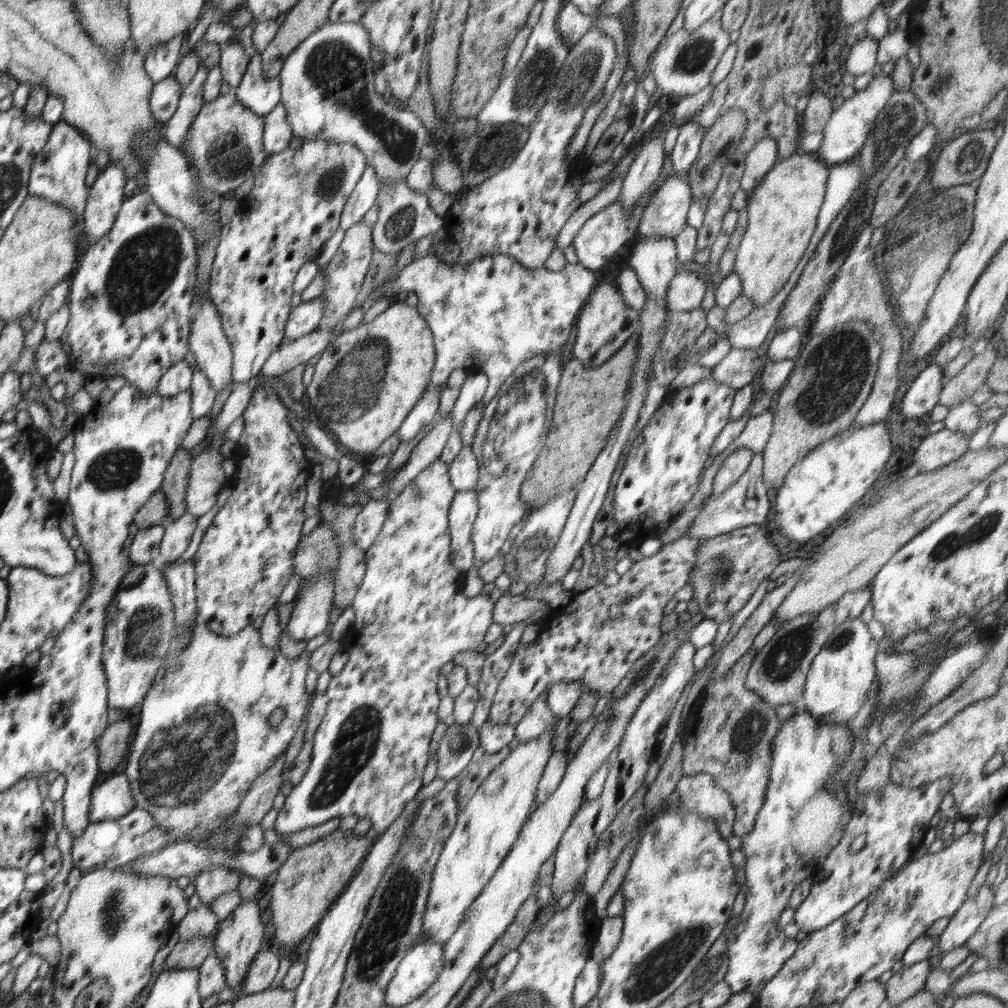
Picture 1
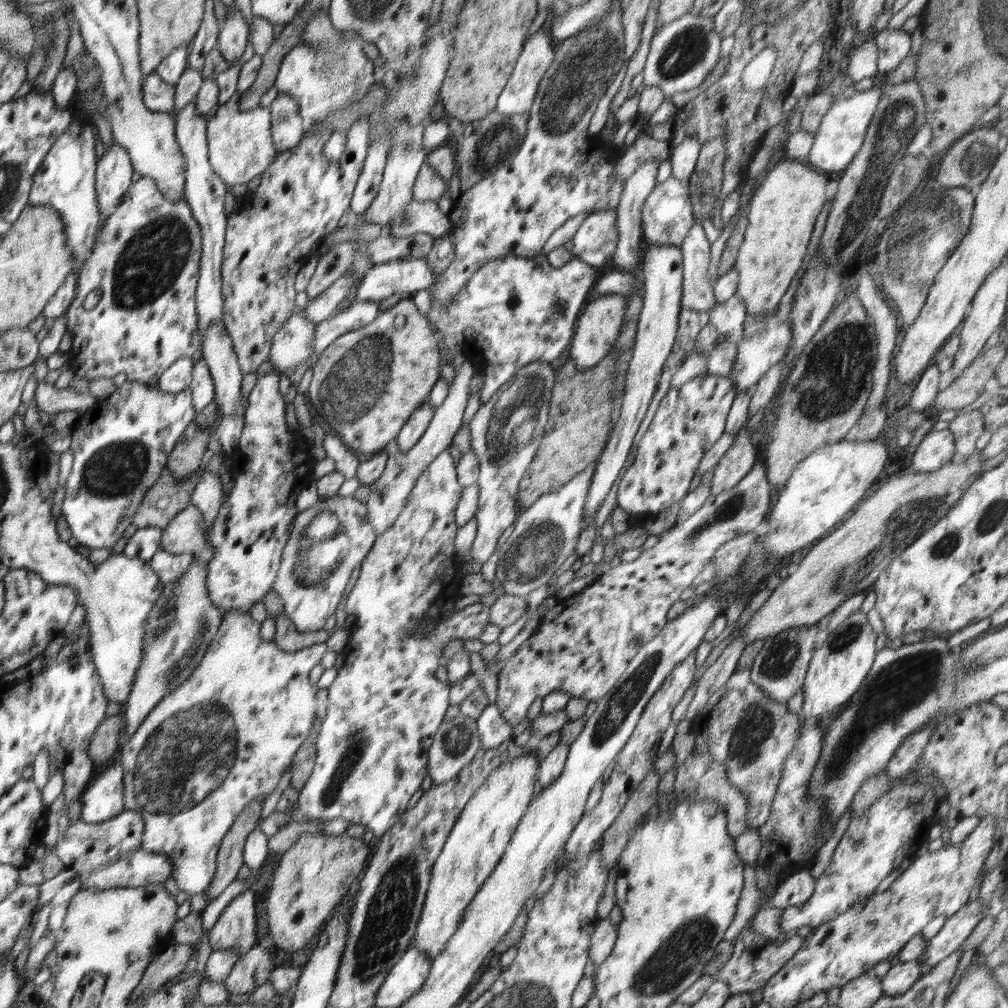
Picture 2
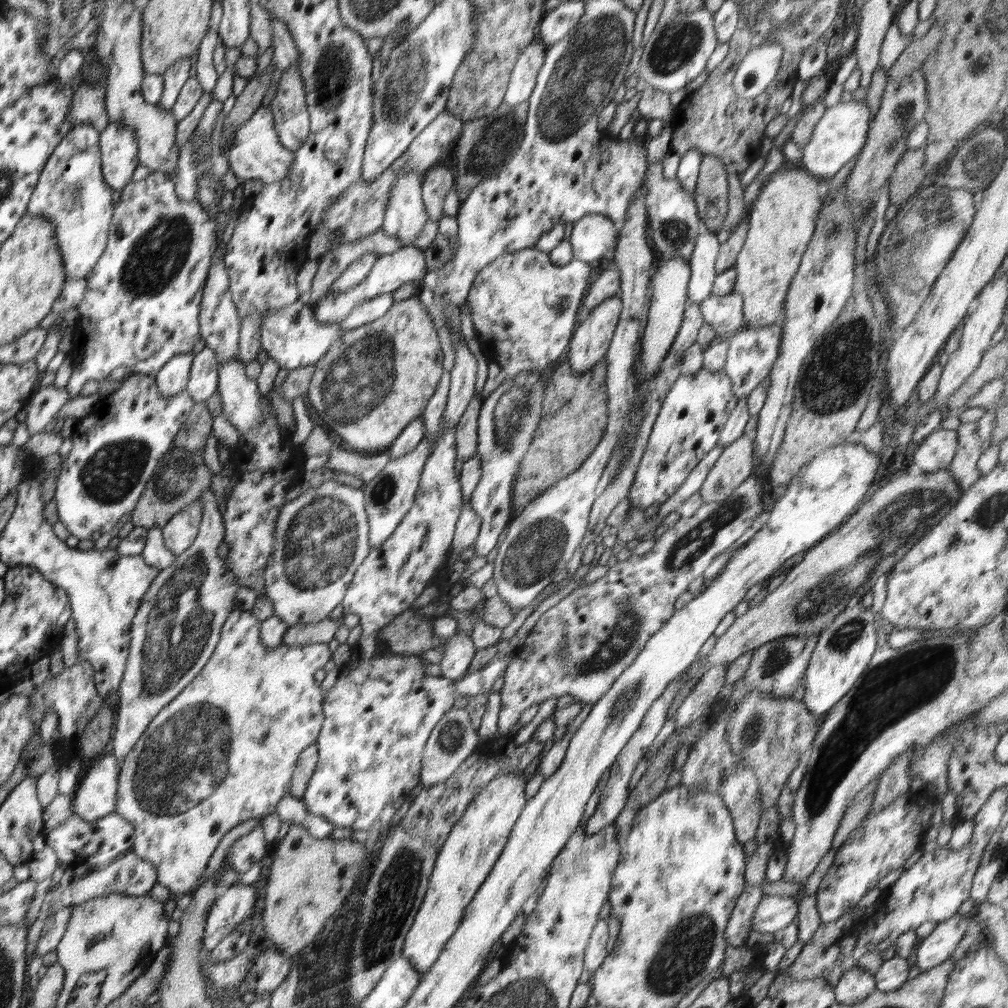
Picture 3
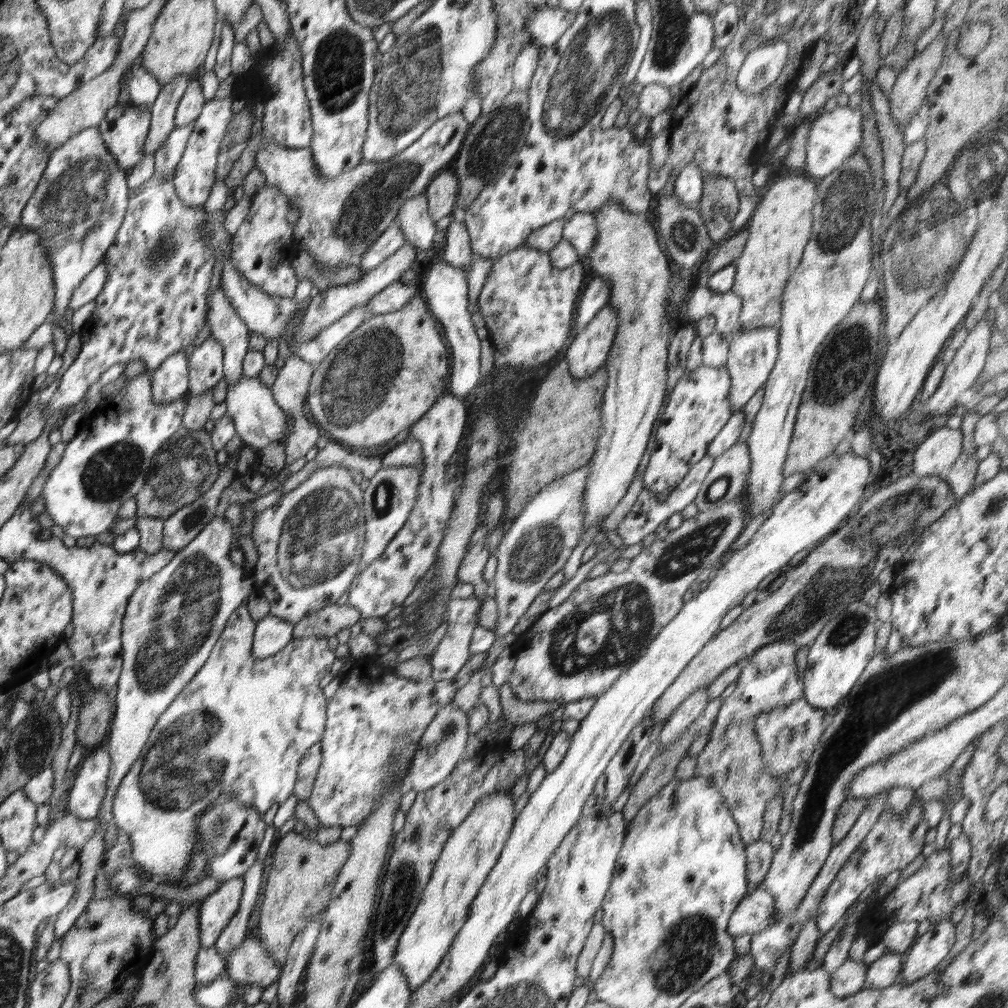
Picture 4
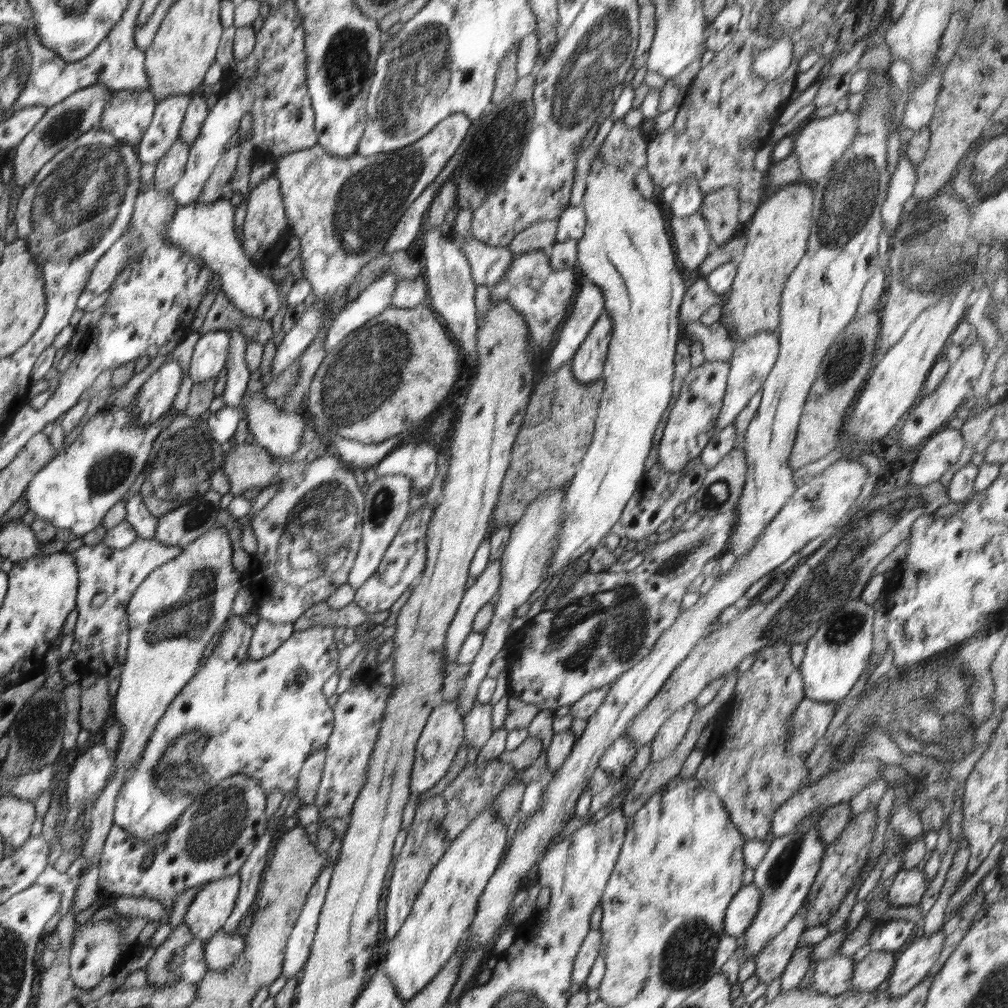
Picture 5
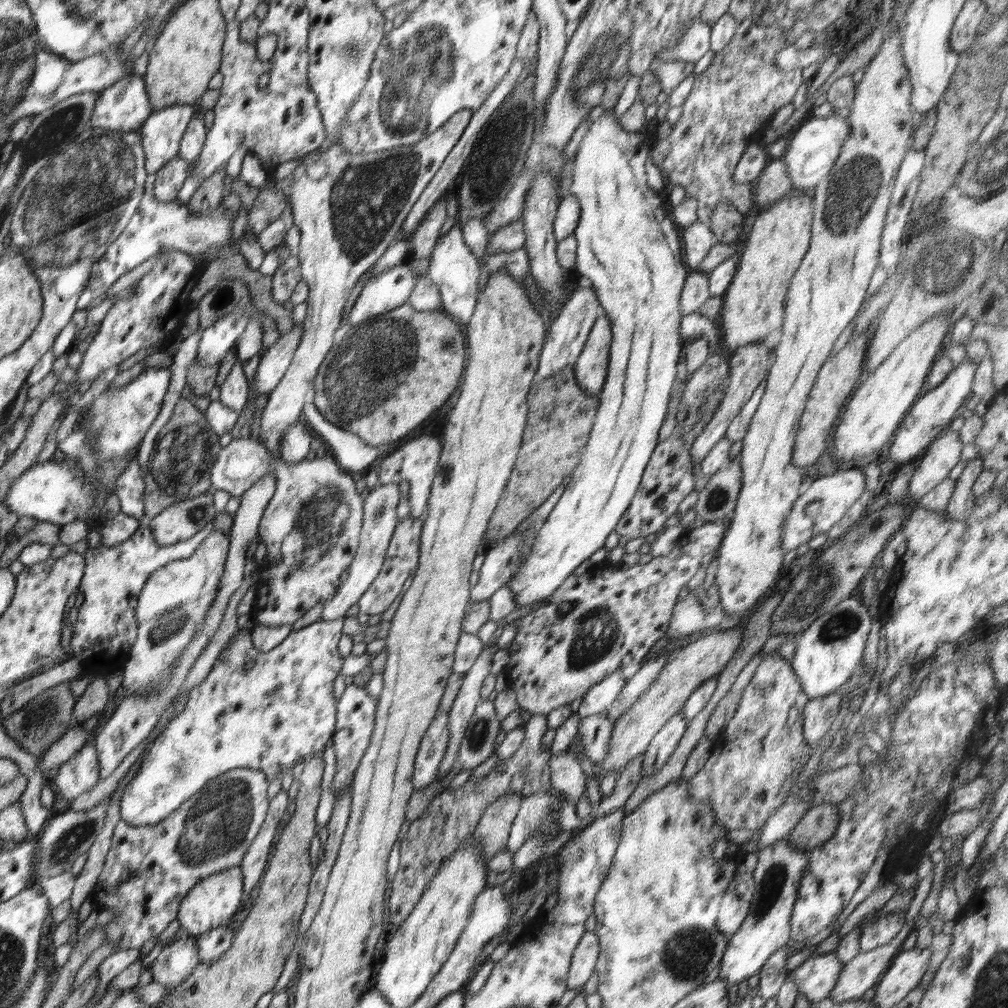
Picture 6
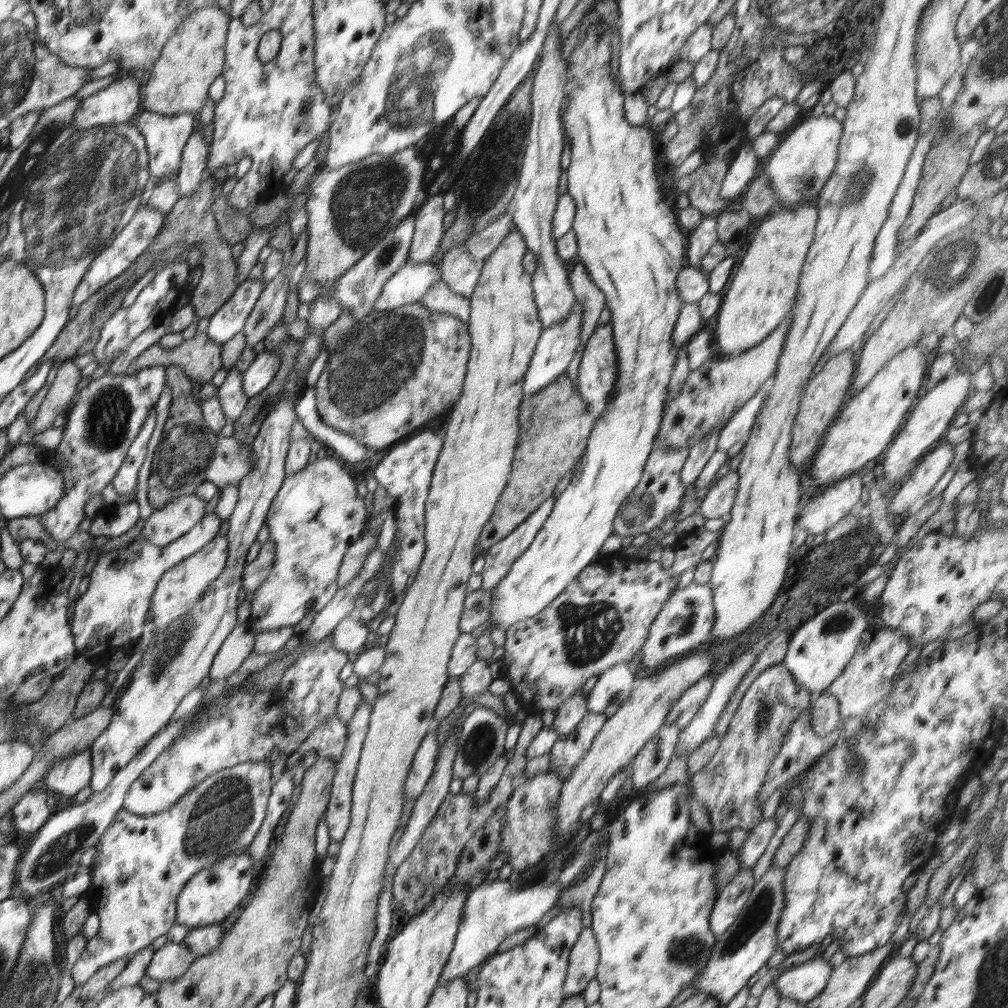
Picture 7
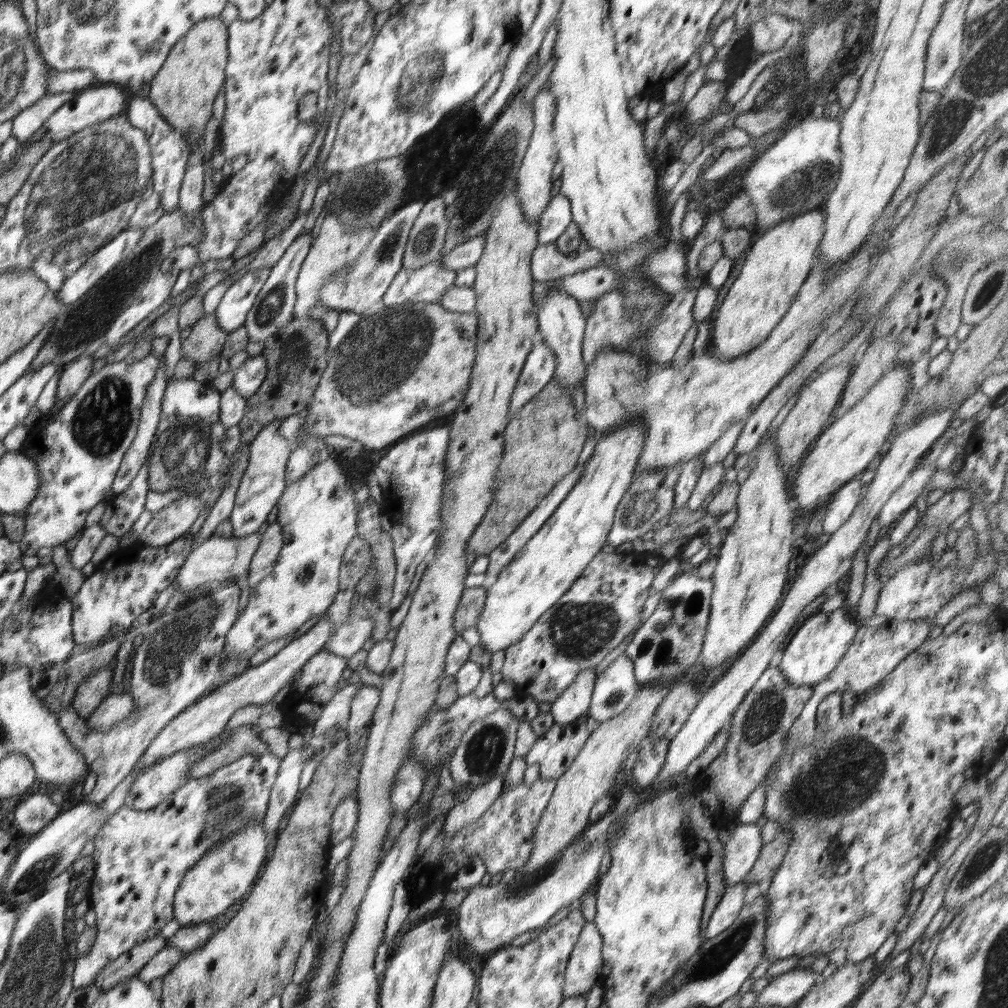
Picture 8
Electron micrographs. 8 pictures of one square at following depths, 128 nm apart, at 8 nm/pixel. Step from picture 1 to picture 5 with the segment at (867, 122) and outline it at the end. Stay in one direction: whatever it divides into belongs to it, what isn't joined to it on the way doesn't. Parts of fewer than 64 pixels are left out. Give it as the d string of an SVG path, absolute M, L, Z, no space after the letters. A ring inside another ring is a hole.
M847 110L836 112L827 118L814 116L805 122L805 126L800 130L793 147L793 153L798 155L803 182L822 179L846 153L858 131L856 118L855 114Z

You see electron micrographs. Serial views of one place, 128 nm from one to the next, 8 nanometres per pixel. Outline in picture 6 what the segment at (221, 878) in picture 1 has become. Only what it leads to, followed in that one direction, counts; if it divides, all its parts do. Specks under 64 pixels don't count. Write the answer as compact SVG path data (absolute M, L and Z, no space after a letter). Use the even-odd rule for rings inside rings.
M343 617L332 620L332 622L314 622L311 626L306 626L306 629L292 631L276 649L270 650L268 653L258 653L256 651L251 641L251 633L239 631L233 635L226 652L221 652L220 658L217 658L218 662L214 662L214 666L207 678L189 691L188 702L186 702L182 712L174 720L170 720L164 732L151 743L148 756L143 760L140 769L137 770L135 777L125 787L120 798L121 820L132 823L134 826L158 824L169 814L172 814L183 802L192 797L193 794L196 794L198 790L204 789L208 781L220 777L222 773L228 770L234 768L261 769L270 783L270 781L283 778L285 774L292 772L293 767L300 758L304 758L307 763L309 760L320 756L326 748L327 742L335 734L337 702L334 695L332 695L332 691L333 682L344 664L344 658L338 651L338 642L340 642L340 637L343 635L344 622ZM251 660L254 664L252 664L252 668L246 670L246 664Z

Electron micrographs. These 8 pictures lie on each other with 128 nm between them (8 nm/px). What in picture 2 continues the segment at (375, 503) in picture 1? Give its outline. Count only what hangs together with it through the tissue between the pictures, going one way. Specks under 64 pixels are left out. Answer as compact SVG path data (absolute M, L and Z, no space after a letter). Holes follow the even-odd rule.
M354 495L319 497L318 501L294 519L281 565L272 590L281 599L283 614L298 631L322 629L342 601L350 574L374 546L377 534L369 523L369 510Z

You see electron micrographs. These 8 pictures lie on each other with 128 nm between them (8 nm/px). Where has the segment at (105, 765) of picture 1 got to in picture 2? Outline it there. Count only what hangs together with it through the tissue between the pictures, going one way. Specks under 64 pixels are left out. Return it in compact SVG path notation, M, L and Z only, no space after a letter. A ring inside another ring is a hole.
M121 713L109 718L106 716L106 719L100 723L88 745L88 754L94 766L108 764L112 758L115 758L122 730L124 731L124 721Z

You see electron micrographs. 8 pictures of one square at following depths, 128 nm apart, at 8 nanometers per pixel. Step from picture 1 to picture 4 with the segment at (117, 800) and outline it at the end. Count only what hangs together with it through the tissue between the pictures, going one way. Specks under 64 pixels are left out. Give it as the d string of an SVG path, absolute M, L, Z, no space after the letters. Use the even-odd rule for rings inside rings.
M105 745L88 752L65 795L65 811L78 819L96 819L108 792L110 772L112 756Z

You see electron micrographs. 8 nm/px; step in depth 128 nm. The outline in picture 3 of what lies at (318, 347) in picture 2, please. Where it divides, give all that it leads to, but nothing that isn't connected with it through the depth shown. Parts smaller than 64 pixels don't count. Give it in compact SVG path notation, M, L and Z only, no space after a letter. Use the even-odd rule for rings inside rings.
M392 292L381 294L372 300L361 302L355 306L340 322L341 330L354 330L359 326L368 324L386 314L393 305Z

